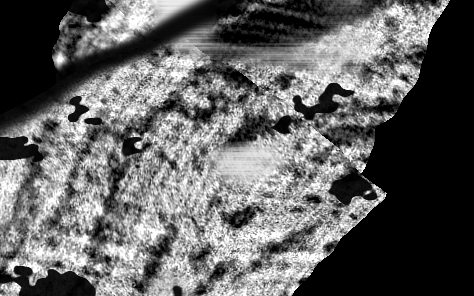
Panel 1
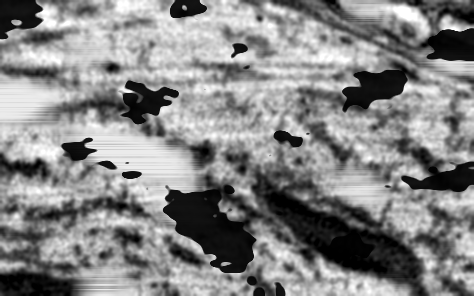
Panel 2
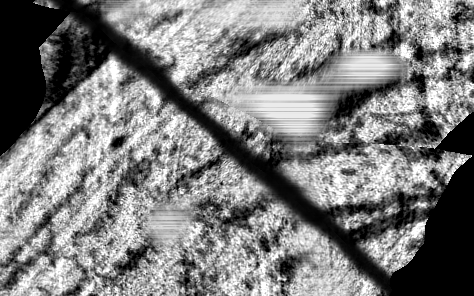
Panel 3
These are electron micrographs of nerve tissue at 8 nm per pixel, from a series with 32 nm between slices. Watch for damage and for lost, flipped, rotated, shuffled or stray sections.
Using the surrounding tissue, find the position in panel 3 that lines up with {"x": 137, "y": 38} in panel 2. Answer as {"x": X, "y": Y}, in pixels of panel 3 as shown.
{"x": 127, "y": 100}

